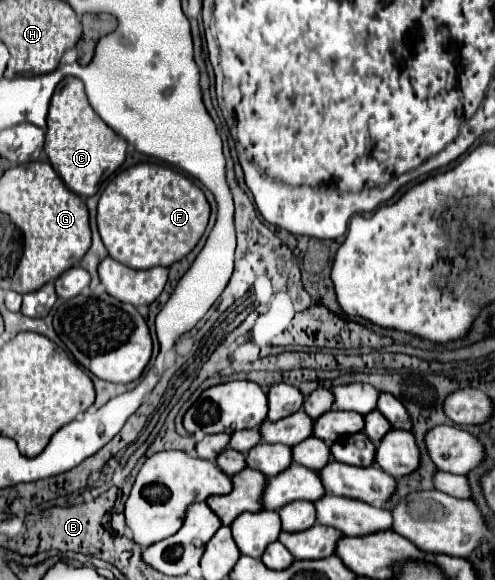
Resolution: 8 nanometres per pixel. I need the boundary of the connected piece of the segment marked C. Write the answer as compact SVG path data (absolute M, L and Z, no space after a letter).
M74 76L62 78L54 90L48 110L44 152L48 154L52 168L58 172L64 184L78 196L94 196L100 188L102 174L110 168L112 176L122 166L126 158L126 148L126 140L120 138L114 130L110 130L102 122L102 118L90 108L82 80Z

